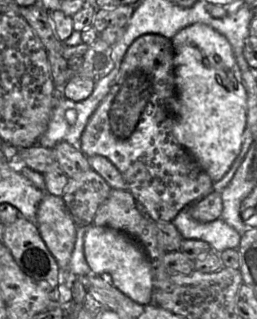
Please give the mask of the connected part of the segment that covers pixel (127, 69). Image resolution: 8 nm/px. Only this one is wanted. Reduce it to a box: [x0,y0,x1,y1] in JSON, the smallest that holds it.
[78,34,214,222]

